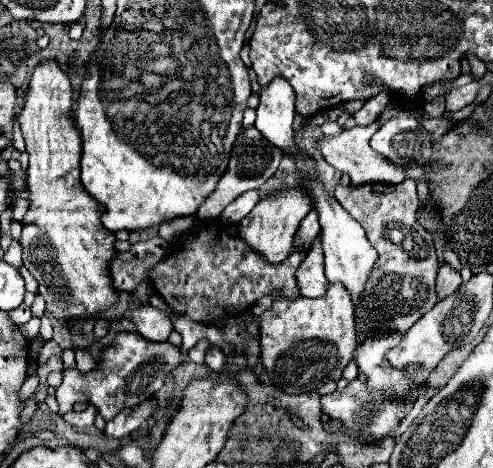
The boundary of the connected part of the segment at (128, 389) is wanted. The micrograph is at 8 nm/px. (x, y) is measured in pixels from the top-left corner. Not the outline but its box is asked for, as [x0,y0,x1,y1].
[55,332,181,422]

